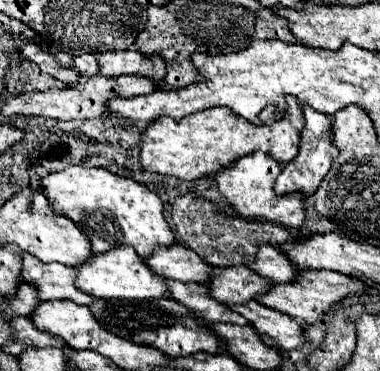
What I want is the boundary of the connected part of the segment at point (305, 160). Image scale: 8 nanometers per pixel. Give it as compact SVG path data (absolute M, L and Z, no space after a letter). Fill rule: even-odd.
M304 108L302 112L304 112L304 120L306 122L304 122L304 128L300 132L300 150L298 150L298 156L282 168L280 176L276 178L274 192L278 196L286 196L286 194L298 192L298 194L304 196L304 200L308 200L318 190L320 180L328 174L334 158L338 156L338 148L332 146L332 142L330 142L330 122L332 120L328 116L324 116L322 112L314 110L314 108Z

